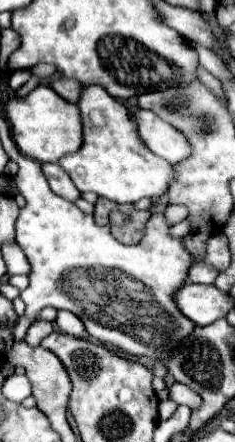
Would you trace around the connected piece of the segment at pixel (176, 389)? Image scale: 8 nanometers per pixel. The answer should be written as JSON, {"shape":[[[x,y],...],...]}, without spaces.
{"shape":[[[173,384],[169,388],[169,398],[175,400],[177,404],[185,404],[185,406],[189,406],[193,410],[201,406],[201,396],[195,390],[191,390],[189,386],[185,386],[185,384]]]}

